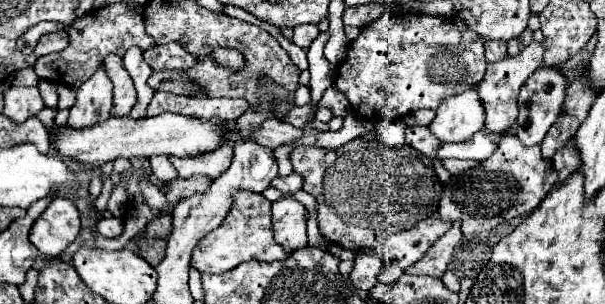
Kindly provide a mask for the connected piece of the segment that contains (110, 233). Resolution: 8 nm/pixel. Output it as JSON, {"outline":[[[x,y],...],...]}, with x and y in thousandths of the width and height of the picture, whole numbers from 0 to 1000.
{"outline":[[[193,714],[167,720],[160,734],[160,760],[177,786],[190,786],[190,780],[197,780],[203,766],[203,720],[193,720]]]}

